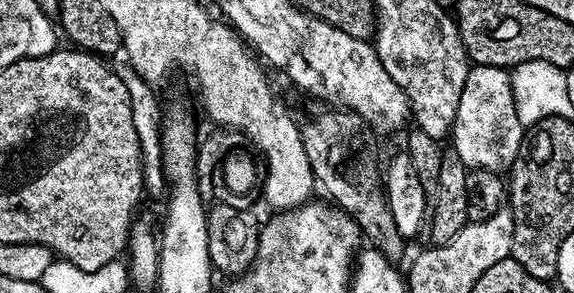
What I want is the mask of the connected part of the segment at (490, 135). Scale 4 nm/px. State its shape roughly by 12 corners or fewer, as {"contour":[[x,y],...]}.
{"contour":[[473,66],[451,150],[469,169],[504,173],[526,129],[509,72]]}

